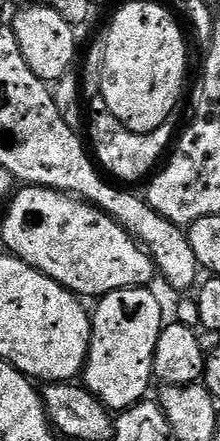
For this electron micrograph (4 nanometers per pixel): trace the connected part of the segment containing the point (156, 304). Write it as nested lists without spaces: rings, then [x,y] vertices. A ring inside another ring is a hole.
[[[141,286],[108,292],[98,299],[90,317],[92,330],[81,378],[84,387],[113,412],[140,403],[153,380],[155,346],[165,318],[160,300],[149,290]]]

